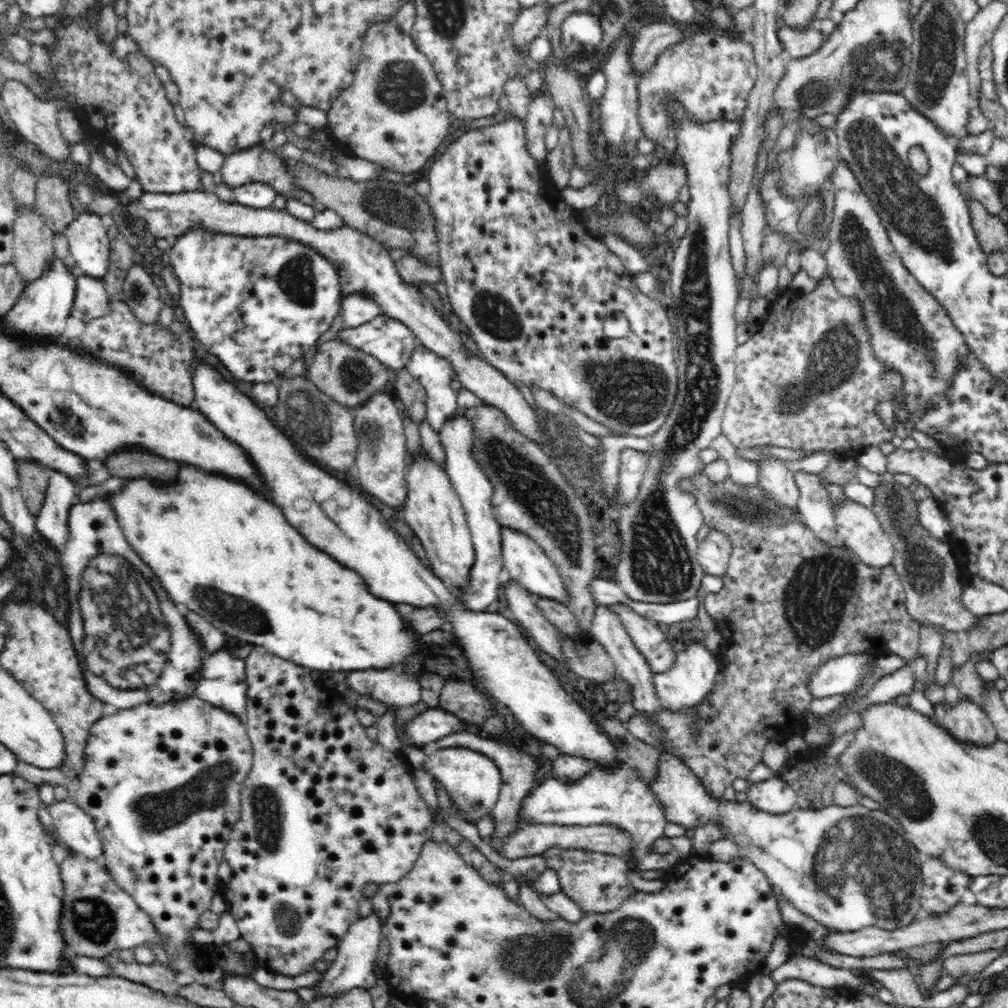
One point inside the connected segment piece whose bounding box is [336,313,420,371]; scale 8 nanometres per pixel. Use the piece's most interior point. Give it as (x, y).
(392, 342)

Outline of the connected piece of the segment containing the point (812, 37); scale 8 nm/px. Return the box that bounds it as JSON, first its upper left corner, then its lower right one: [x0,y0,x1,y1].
[777,25,828,59]

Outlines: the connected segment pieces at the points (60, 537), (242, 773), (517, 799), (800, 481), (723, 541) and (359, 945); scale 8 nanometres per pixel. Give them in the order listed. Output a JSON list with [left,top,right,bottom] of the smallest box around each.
[[35,469,78,553],[74,696,253,973],[434,731,540,842],[794,472,846,549],[697,530,732,577],[309,914,383,1000]]

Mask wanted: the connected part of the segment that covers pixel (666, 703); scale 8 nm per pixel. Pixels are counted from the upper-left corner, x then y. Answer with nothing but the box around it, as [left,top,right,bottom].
[653,640,720,711]

